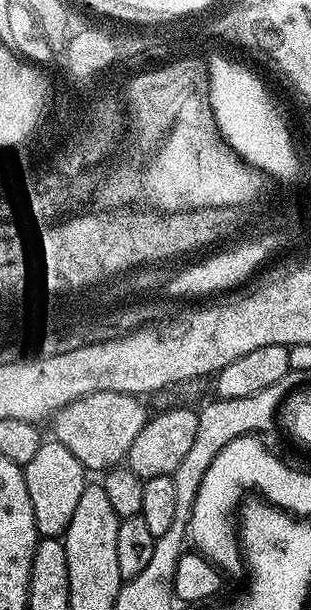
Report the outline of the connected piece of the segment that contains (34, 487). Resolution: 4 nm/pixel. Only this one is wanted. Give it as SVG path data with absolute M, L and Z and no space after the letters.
M56 440L42 441L39 452L24 466L27 496L31 496L31 512L35 512L35 528L41 538L61 538L71 515L79 505L79 496L87 484L87 471L70 450Z

